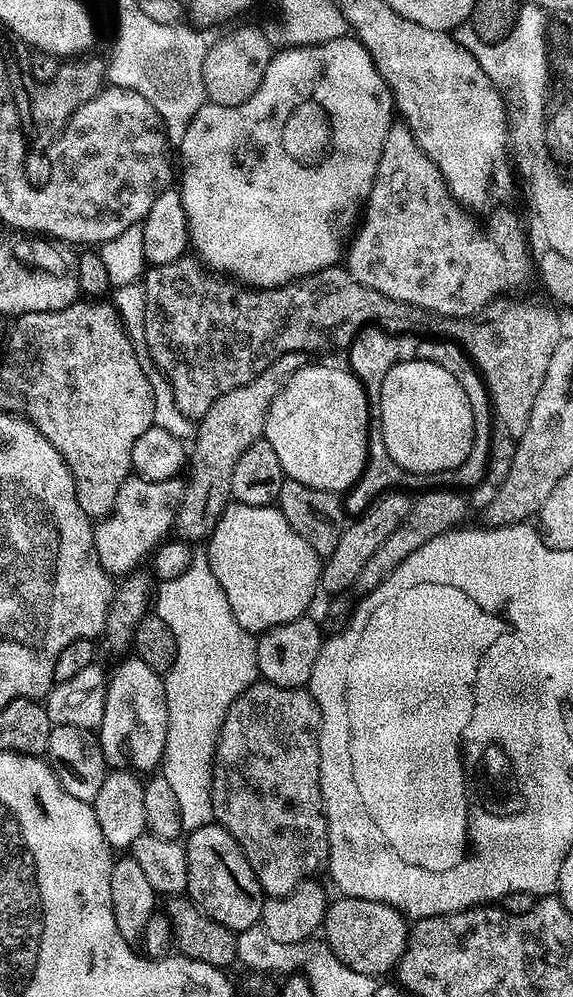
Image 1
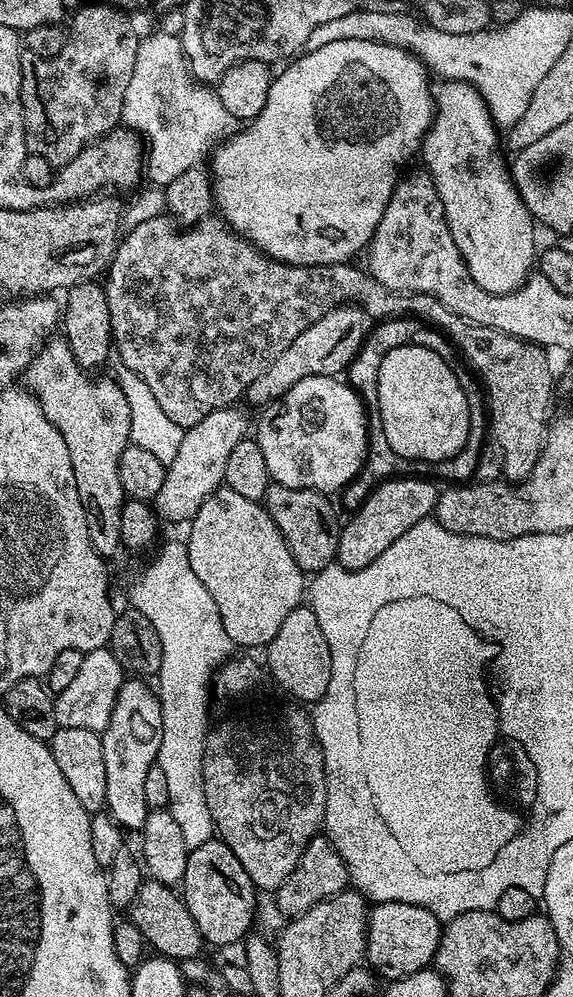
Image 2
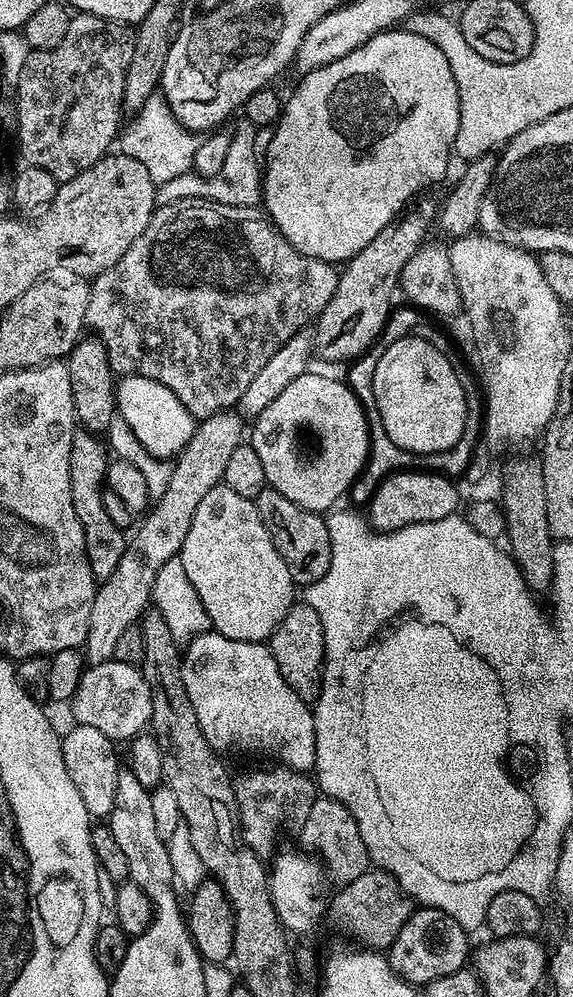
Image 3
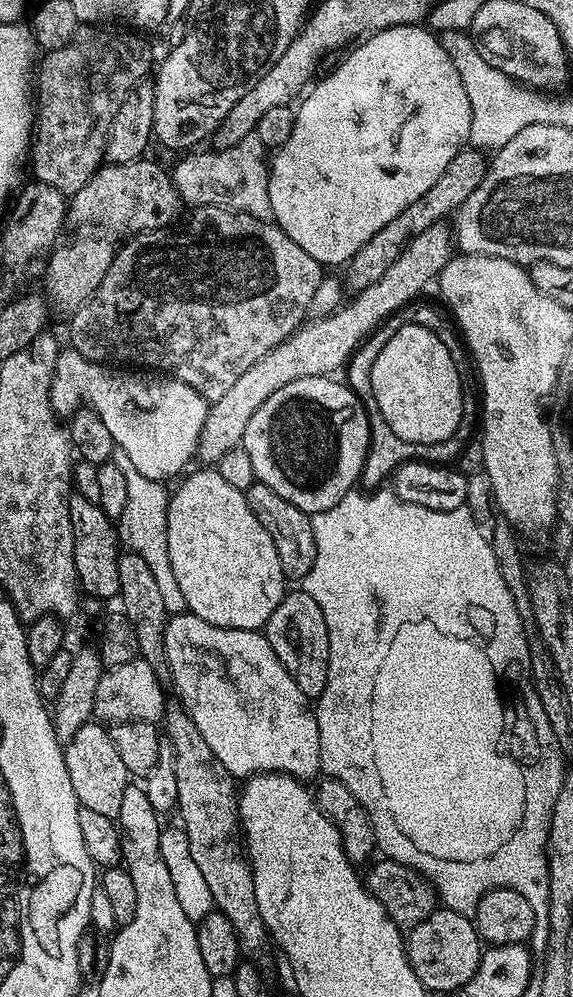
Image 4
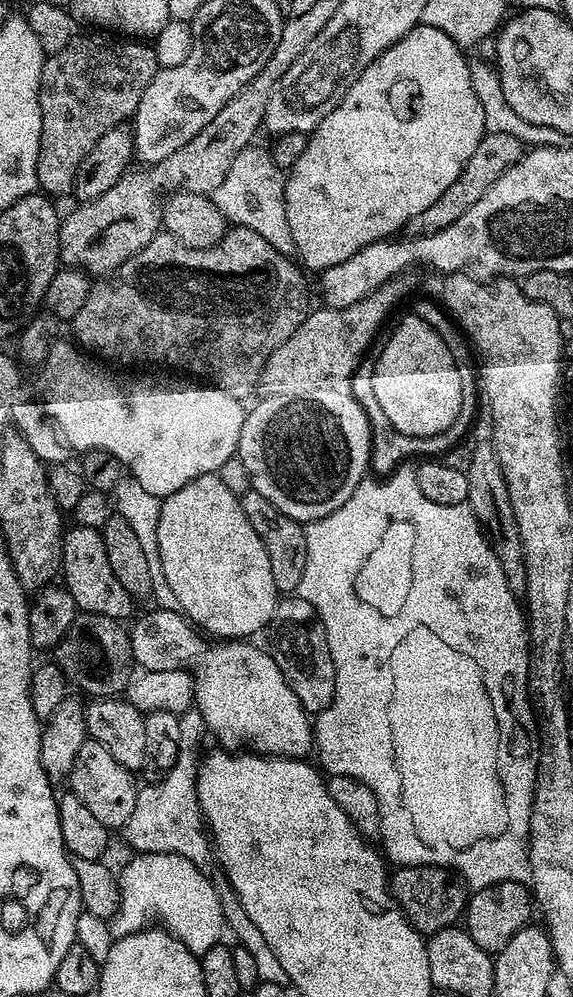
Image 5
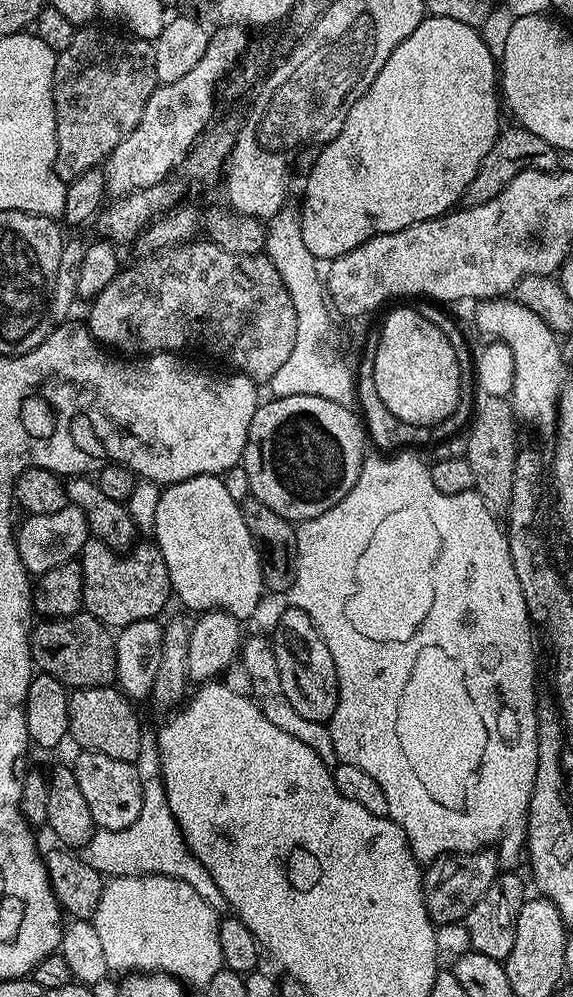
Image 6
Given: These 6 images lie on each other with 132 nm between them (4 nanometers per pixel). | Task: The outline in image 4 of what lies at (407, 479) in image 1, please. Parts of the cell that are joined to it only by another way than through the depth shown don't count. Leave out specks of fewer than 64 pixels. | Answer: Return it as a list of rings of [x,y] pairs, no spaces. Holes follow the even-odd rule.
[[[417,303],[415,306],[409,306],[403,309],[403,323],[424,324],[444,343],[446,350],[450,350],[450,358],[454,358],[454,366],[458,370],[458,378],[460,379],[462,390],[464,391],[464,409],[462,410],[460,425],[456,431],[456,435],[451,436],[448,440],[443,440],[437,444],[411,444],[402,438],[398,438],[398,434],[394,434],[394,430],[390,430],[386,418],[382,418],[382,410],[378,410],[378,398],[374,398],[370,374],[374,370],[374,362],[378,359],[378,354],[382,351],[382,346],[386,346],[386,342],[390,342],[390,338],[394,338],[394,334],[398,334],[402,323],[399,315],[393,314],[389,316],[388,319],[352,353],[346,365],[346,373],[348,372],[346,383],[348,387],[355,392],[356,397],[360,399],[364,413],[368,416],[368,453],[364,459],[364,465],[360,471],[358,481],[359,487],[364,490],[379,489],[381,485],[383,485],[380,483],[382,483],[384,479],[385,483],[385,481],[395,473],[396,469],[401,468],[403,464],[422,462],[423,464],[448,466],[453,462],[459,461],[461,454],[464,453],[465,446],[473,440],[475,432],[472,431],[474,431],[475,428],[477,431],[478,421],[482,416],[482,396],[478,391],[478,373],[463,339],[458,335],[457,329],[453,327],[447,319],[444,321],[430,305],[419,304],[420,303]]]

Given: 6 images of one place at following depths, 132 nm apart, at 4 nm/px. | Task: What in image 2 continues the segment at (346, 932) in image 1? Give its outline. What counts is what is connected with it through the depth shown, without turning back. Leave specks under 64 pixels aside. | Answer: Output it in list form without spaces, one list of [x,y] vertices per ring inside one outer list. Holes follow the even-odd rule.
[[[406,902],[373,903],[368,913],[367,963],[377,977],[385,976],[385,981],[406,978],[406,974],[414,974],[435,961],[441,931],[441,920],[422,906]]]

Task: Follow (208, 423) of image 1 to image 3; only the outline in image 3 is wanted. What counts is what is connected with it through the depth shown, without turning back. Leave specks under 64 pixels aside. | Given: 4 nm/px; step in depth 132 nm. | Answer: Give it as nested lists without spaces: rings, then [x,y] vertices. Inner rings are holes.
[[[423,200],[419,201],[420,208],[409,207],[395,216],[339,269],[340,281],[334,290],[334,298],[326,302],[314,321],[316,332],[311,333],[311,338],[317,357],[351,361],[362,355],[384,329],[384,323],[394,308],[392,295],[397,295],[402,270],[408,259],[425,243],[428,223],[431,220],[433,223],[438,214],[437,201]]]

